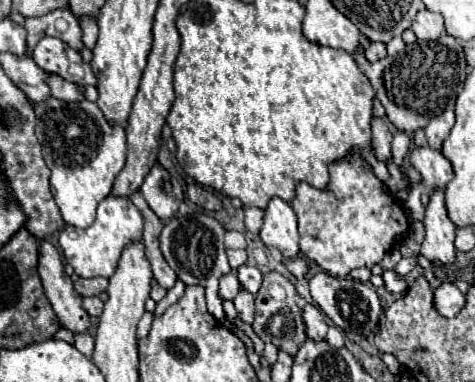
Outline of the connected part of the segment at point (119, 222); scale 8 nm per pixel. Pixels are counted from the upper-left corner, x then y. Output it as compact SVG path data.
M107 196L99 204L97 218L89 228L65 226L61 230L59 248L63 250L63 256L73 266L77 276L81 276L81 278L97 278L97 276L111 278L117 268L123 246L127 246L135 238L141 238L141 234L143 234L143 216L135 208L135 204L129 198Z

